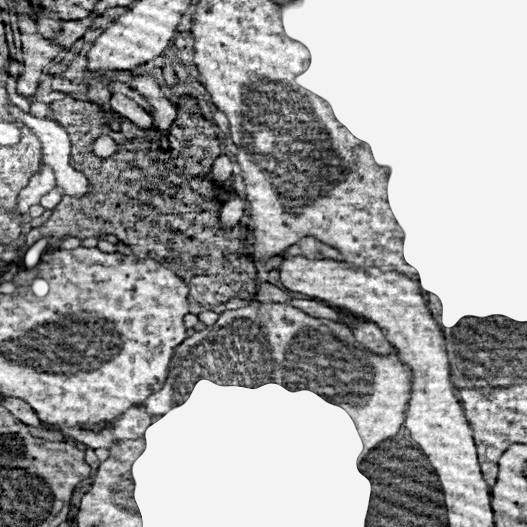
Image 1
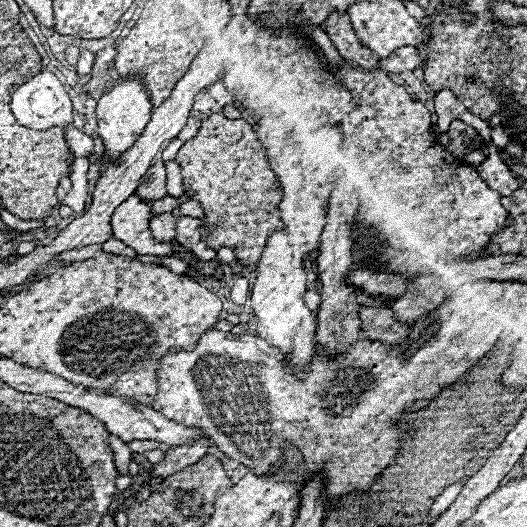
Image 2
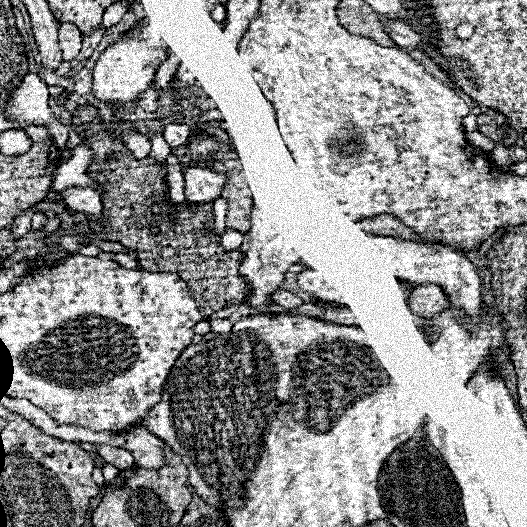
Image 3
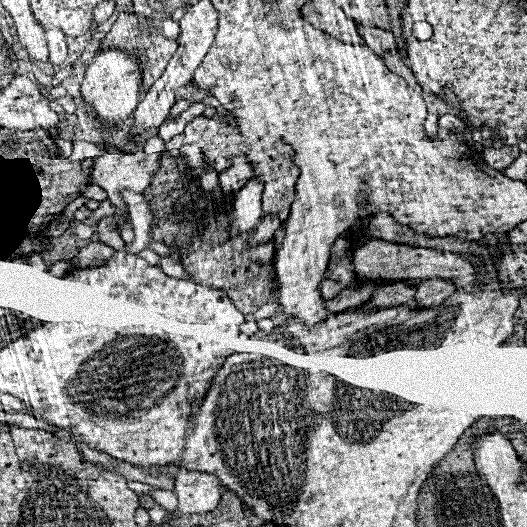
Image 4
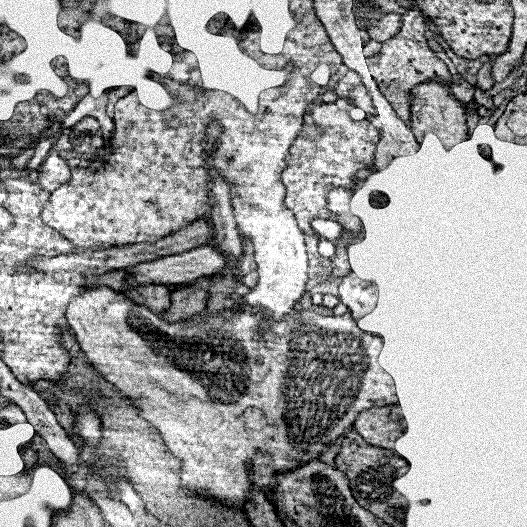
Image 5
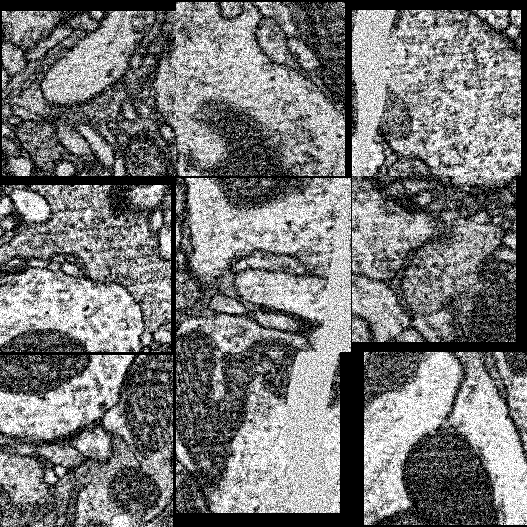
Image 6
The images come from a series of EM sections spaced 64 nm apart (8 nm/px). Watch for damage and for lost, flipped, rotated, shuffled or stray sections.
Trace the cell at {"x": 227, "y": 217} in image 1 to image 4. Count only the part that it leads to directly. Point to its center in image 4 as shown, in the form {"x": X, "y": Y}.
{"x": 266, "y": 229}

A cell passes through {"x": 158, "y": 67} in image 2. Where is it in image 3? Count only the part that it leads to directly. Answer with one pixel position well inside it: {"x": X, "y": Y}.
{"x": 165, "y": 74}

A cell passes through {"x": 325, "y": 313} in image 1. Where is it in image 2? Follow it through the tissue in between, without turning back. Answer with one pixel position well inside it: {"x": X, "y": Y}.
{"x": 378, "y": 324}

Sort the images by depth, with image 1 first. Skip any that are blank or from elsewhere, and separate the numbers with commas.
1, 6, 3, 4, 5, 2

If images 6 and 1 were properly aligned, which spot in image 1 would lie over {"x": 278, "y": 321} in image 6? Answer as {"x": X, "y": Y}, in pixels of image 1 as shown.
{"x": 325, "y": 311}

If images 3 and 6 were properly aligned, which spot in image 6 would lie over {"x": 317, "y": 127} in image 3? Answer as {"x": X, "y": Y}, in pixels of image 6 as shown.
{"x": 214, "y": 158}

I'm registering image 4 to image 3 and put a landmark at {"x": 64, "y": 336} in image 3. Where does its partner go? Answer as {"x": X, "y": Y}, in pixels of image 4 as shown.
{"x": 100, "y": 365}

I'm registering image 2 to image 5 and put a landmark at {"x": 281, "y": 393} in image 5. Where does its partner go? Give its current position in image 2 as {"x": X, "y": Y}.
{"x": 281, "y": 412}

